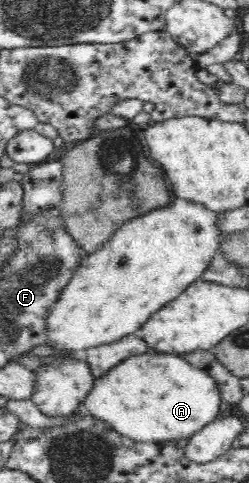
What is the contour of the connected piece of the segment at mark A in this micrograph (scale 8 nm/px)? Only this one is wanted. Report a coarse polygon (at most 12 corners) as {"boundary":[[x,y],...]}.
{"boundary":[[125,356],[82,406],[132,439],[189,438],[215,381],[183,356]]}

